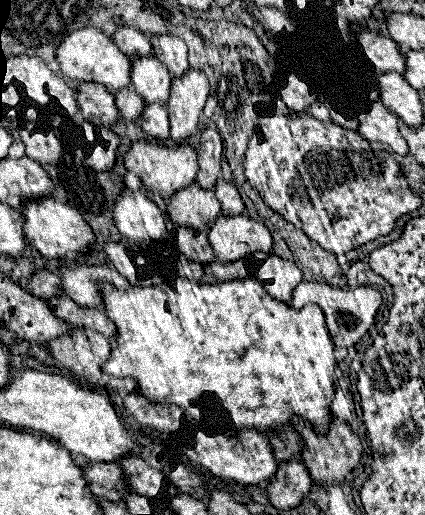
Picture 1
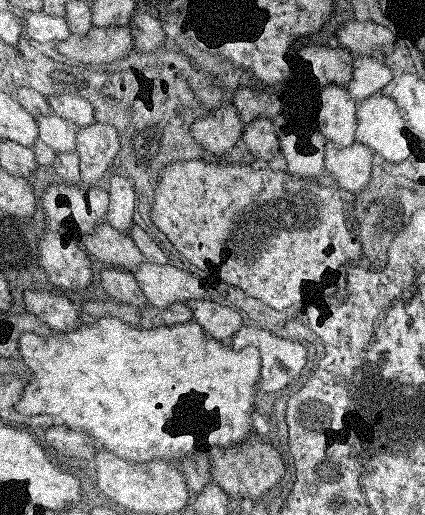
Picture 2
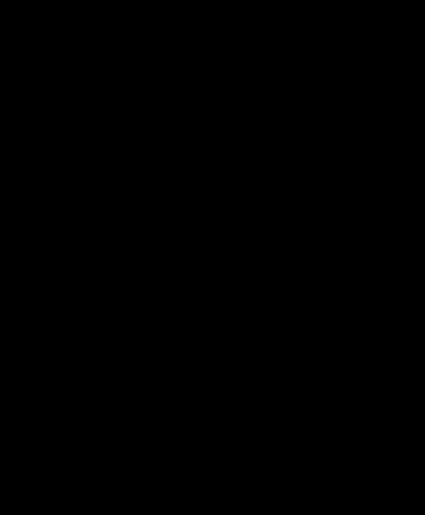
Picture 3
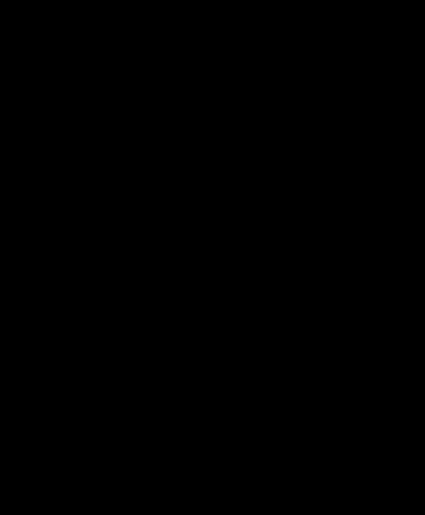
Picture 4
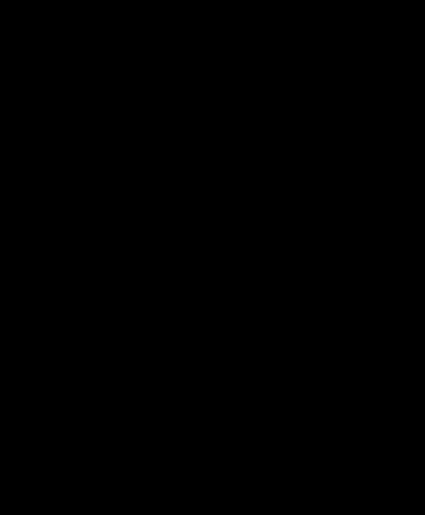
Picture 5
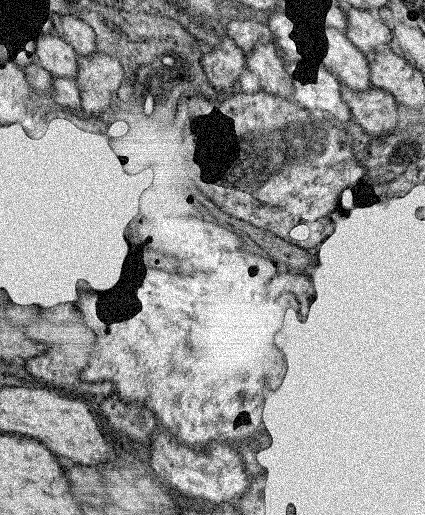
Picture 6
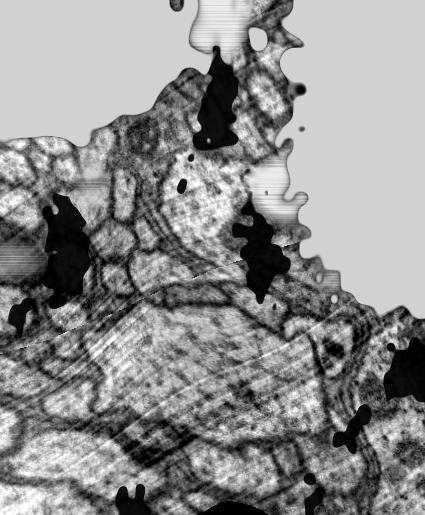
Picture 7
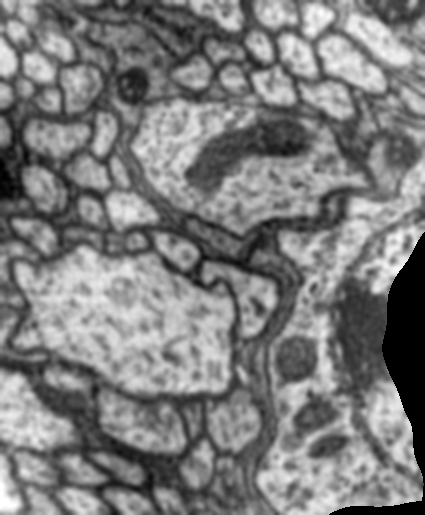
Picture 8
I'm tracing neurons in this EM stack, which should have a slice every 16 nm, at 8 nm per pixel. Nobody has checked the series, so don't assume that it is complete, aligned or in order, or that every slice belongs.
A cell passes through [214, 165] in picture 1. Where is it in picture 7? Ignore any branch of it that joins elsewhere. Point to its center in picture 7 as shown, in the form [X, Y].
[124, 191]

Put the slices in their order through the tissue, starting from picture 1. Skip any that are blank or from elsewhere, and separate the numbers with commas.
1, 6, 7, 2, 8

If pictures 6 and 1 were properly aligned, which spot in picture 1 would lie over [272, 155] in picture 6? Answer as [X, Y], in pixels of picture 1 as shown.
[337, 169]

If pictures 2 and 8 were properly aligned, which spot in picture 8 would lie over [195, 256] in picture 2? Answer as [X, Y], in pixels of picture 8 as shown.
[159, 183]

